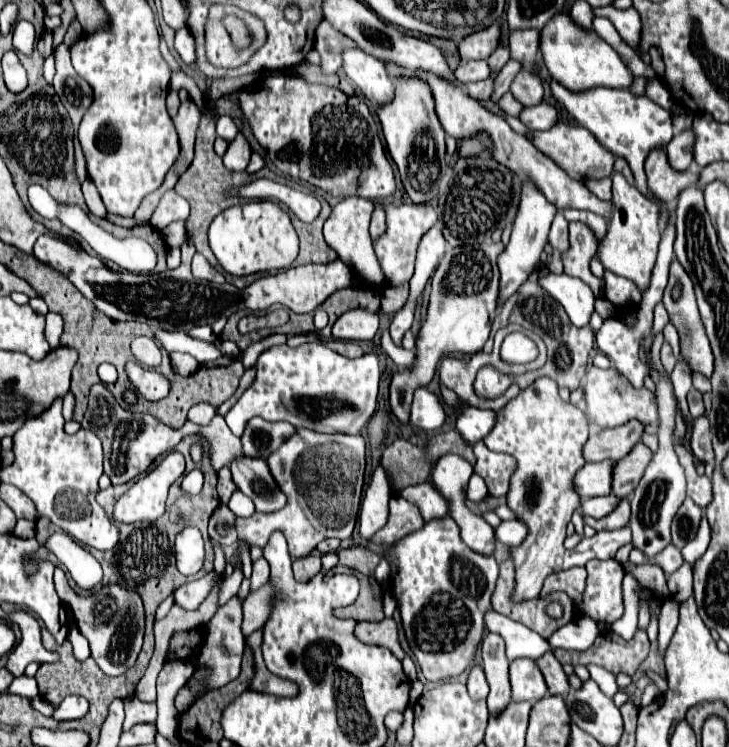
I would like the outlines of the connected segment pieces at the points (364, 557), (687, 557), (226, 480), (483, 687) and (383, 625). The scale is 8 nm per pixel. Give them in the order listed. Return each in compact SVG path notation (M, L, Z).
M364 547L342 549L342 551L338 551L338 559L340 559L340 565L360 571L364 575L372 575L376 565L380 563L380 555L372 553L370 549L364 549Z
M702 519L696 539L690 541L690 543L686 545L686 549L682 549L682 557L684 557L684 561L690 563L690 565L694 565L694 561L700 559L700 555L704 555L708 543L710 543L710 527L708 527L708 521Z
M222 467L218 471L218 495L220 495L220 501L222 503L228 503L230 495L236 491L238 487L234 485L232 481L232 475L230 475L230 469L228 467Z
M474 665L468 675L468 693L472 695L472 699L484 699L488 695L488 683L480 665Z
M382 619L378 623L362 621L356 625L354 635L366 645L382 645L390 649L398 659L404 659L404 651L398 641L398 625L394 619Z

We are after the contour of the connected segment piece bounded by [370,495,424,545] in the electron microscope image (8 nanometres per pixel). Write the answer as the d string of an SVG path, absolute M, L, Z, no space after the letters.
M392 495L388 523L370 541L376 545L392 545L410 531L416 531L422 523L424 521L420 517L420 511L412 503L408 503L400 495Z

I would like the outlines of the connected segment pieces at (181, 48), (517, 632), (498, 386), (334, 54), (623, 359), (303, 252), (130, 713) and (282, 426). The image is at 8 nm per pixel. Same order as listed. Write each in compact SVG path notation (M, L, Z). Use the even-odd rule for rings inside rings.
M186 27L178 29L176 31L176 37L174 37L174 49L178 51L180 59L186 63L186 65L192 65L196 55L194 55L194 39L190 35L190 31Z
M492 609L486 611L484 623L486 623L488 631L500 633L504 637L508 661L514 661L514 659L520 659L520 657L538 659L546 651L552 651L548 641L542 639L536 631L532 631L526 625L522 625L518 621L512 621L506 615L500 615Z
M486 365L478 371L478 377L476 377L476 393L482 395L482 397L498 397L502 395L506 389L508 389L508 377L510 375L504 375L500 373L498 369L494 369L492 365Z
M322 21L316 31L316 43L314 49L320 55L320 69L326 75L338 73L342 69L342 51L344 47L356 47L352 39L346 39L346 35L340 35L328 21Z
M654 267L652 269L652 279L650 279L650 287L642 297L642 303L638 305L636 311L636 323L634 325L626 325L626 327L600 327L596 333L596 343L600 347L600 351L604 355L608 355L612 359L612 363L618 367L618 371L634 385L634 387L642 387L644 379L648 377L648 363L642 361L640 357L640 347L644 343L644 349L648 351L652 345L652 313L656 303L660 303L664 287L668 283L668 267Z
M320 197L322 201L322 213L318 215L318 219L314 219L312 223L304 223L300 219L296 219L292 215L292 223L294 229L300 237L300 253L294 261L294 265L304 265L304 263L330 263L334 261L338 255L334 249L330 249L322 237L322 225L330 215L330 205L324 197Z
M136 697L124 699L126 707L126 719L122 725L122 731L128 731L136 723L154 723L156 721L156 703L142 703Z
M254 417L248 421L242 441L242 451L248 457L260 457L268 459L272 451L276 451L290 435L294 433L294 427L290 423L268 423L260 417Z

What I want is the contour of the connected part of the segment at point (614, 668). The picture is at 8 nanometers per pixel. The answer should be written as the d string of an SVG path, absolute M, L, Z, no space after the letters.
M636 629L630 641L622 639L616 633L610 633L610 635L600 635L594 641L594 645L586 651L558 649L554 651L554 655L560 663L570 663L570 665L594 663L594 665L608 669L614 675L626 673L632 677L642 665L642 661L646 659L648 649L650 649L650 641L646 637L646 631Z

